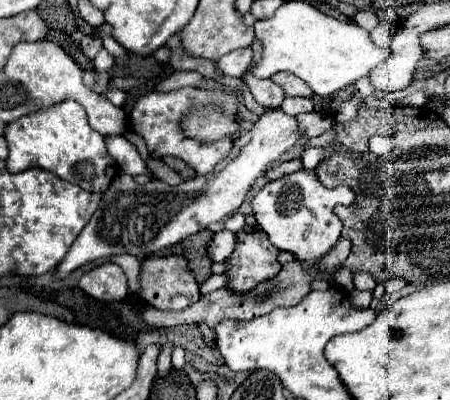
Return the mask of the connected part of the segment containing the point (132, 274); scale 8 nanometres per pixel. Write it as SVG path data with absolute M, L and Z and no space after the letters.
M119 254L119 256L111 256L111 262L119 264L125 270L129 278L129 291L136 293L139 290L139 260L129 254Z

